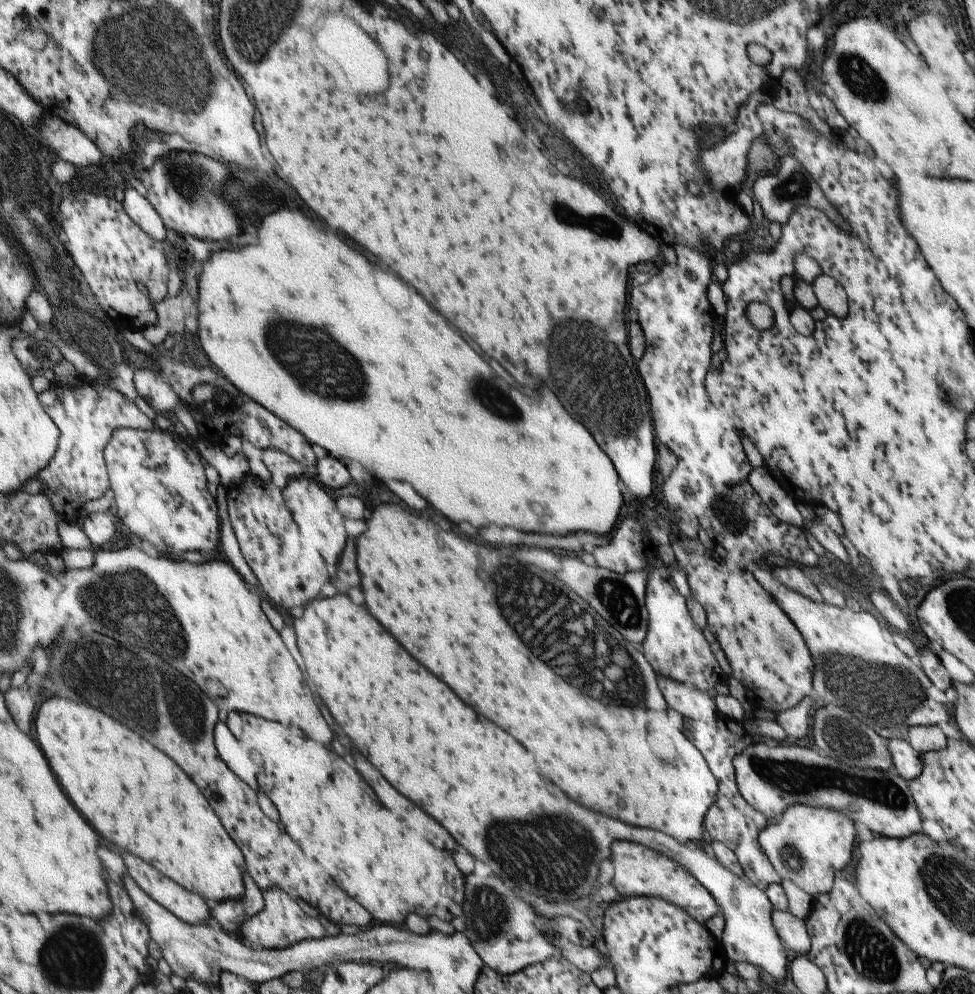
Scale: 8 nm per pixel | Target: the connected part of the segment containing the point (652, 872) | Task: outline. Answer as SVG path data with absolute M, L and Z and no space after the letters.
M618 841L613 844L613 855L610 861L614 865L614 876L611 883L614 884L621 897L647 896L660 897L685 909L694 920L705 924L716 912L718 912L717 899L693 875L681 864L678 864L665 853L659 853L646 845L632 841Z

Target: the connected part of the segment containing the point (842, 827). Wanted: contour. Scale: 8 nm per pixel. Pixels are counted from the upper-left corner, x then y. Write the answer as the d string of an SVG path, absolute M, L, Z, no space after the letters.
M792 805L760 831L758 842L782 879L796 883L815 898L832 891L836 870L848 866L856 844L856 830L852 820L834 809Z

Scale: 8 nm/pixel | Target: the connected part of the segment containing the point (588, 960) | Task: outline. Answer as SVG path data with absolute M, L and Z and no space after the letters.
M552 935L547 938L561 953L561 956L577 965L579 969L591 973L596 967L602 966L603 960L598 956L599 951L606 954L602 940L596 939L592 947L585 947L574 944L570 939L560 935Z

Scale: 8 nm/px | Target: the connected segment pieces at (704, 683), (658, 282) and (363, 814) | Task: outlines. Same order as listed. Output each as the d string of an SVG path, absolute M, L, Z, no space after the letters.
M659 563L657 567L649 570L645 588L649 629L642 648L644 648L650 664L653 665L654 672L660 676L664 675L708 692L710 688L714 688L720 682L720 678L726 677L720 670L716 658L712 656L710 646L708 646L701 628L693 619L692 612L688 612L686 601L680 590L676 590L674 584L670 582L666 568L662 568Z
M674 246L674 250L677 254L676 264L666 262L665 268L658 276L654 276L654 278L652 278L648 284L644 284L644 286L634 286L632 292L630 292L630 306L636 308L636 312L640 314L640 326L642 326L642 330L644 330L644 334L646 334L646 354L644 354L644 358L640 360L640 364L642 364L642 376L646 376L646 388L650 388L650 402L653 404L653 417L658 442L664 444L664 446L668 446L678 459L684 460L684 462L689 465L694 473L696 473L696 470L700 470L704 476L709 476L709 479L713 481L714 485L724 486L724 484L730 484L730 486L734 486L734 484L746 480L746 476L750 474L753 467L750 465L750 462L748 462L744 450L742 450L742 444L740 444L738 434L736 434L736 432L730 432L730 430L724 430L724 428L720 426L720 422L718 422L718 420L720 420L720 414L718 414L718 410L714 410L712 401L708 398L708 393L704 386L704 378L706 378L706 372L708 372L710 368L710 354L712 354L710 348L712 348L712 334L714 334L712 324L714 324L715 321L712 320L712 314L714 314L715 310L712 310L707 295L707 288L710 284L710 278L712 278L710 260L708 260L706 254L700 254L700 252L686 248L686 246Z
M234 712L228 724L242 742L264 756L265 765L258 771L261 788L279 808L286 831L296 840L304 842L302 846L306 848L306 854L326 866L338 884L342 884L342 888L368 912L374 912L380 922L404 924L410 912L420 914L426 920L428 917L438 917L451 921L457 916L467 916L466 872L462 872L458 856L454 856L454 852L440 850L436 844L426 840L422 832L414 832L414 828L410 828L398 812L386 808L384 804L378 808L360 808L362 798L360 790L354 790L354 766L336 754L332 746L315 741L302 727L285 725L254 714Z

